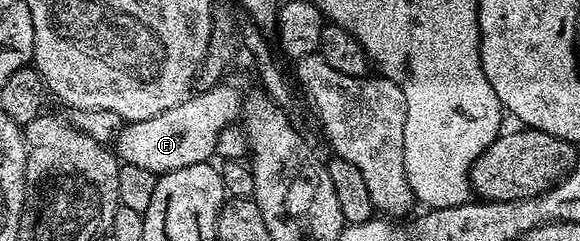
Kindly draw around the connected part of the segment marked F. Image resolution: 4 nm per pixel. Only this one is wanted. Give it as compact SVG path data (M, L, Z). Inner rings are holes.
M221 82L210 90L189 95L178 106L170 106L170 110L162 110L162 114L154 114L154 118L125 123L116 135L114 151L123 163L142 166L142 170L157 174L203 164L213 159L222 130L241 119L245 103L245 97L240 97L234 85Z

